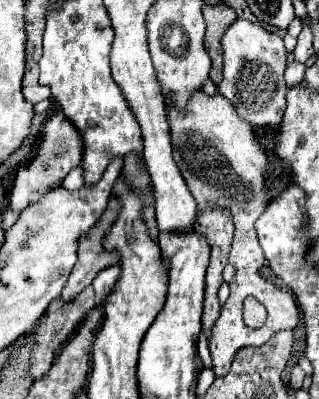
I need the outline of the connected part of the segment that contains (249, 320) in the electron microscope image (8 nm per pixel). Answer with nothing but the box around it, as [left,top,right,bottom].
[244,296,266,328]

